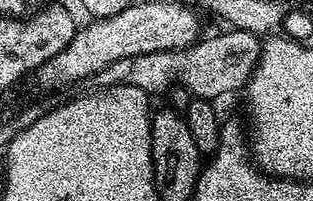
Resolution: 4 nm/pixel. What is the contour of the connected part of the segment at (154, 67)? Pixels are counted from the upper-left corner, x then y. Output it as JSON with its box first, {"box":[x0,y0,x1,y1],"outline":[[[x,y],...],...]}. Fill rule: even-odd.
{"box":[92,28,261,100],"outline":[[[230,28],[225,33],[200,38],[189,47],[179,50],[156,51],[155,53],[137,54],[135,57],[115,61],[93,75],[92,84],[99,89],[115,85],[127,85],[141,88],[148,95],[168,92],[174,85],[186,88],[198,99],[217,100],[238,89],[242,90],[253,75],[261,56],[260,38],[249,31]]]}

